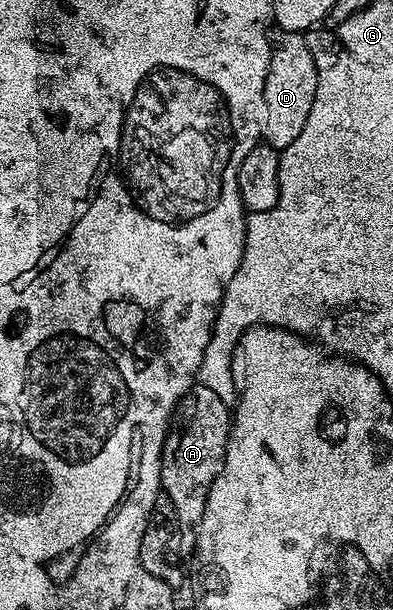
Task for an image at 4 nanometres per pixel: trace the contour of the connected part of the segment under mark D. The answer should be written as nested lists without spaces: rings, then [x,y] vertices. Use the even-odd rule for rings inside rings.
[[[281,29],[273,32],[268,77],[264,81],[264,113],[262,114],[262,139],[270,146],[281,149],[292,145],[292,141],[300,137],[300,129],[304,129],[304,121],[308,121],[308,113],[312,110],[312,97],[316,97],[318,73],[312,61],[312,53],[308,53],[308,45],[303,32]]]

